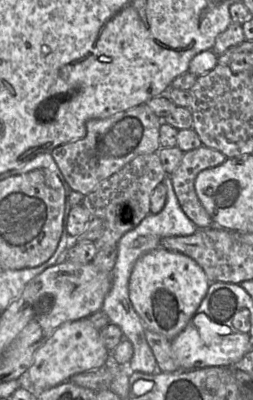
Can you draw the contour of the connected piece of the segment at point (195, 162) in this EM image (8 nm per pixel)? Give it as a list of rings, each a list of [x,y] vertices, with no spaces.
[[[201,145],[185,152],[178,167],[169,175],[182,210],[199,229],[215,225],[196,194],[196,176],[202,170],[222,164],[226,159],[220,151]]]

